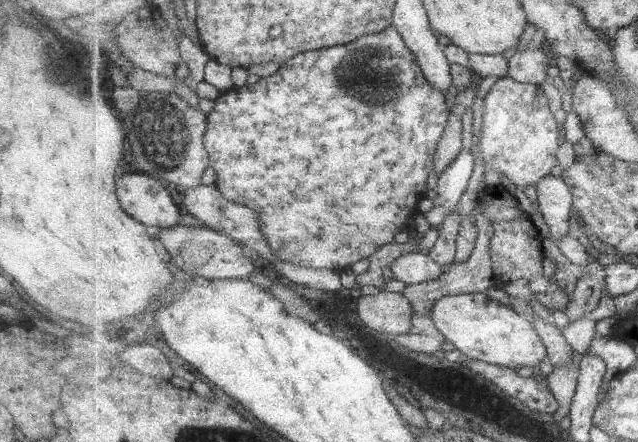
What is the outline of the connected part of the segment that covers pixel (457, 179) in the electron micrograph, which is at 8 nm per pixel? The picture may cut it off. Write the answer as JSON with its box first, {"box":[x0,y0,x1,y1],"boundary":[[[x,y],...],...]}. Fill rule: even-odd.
{"box":[423,149,475,229],"boundary":[[[463,149],[456,160],[451,163],[451,166],[440,174],[436,182],[437,187],[435,191],[438,195],[433,199],[434,205],[429,212],[423,214],[432,228],[439,229],[445,222],[445,219],[455,212],[457,204],[461,202],[461,196],[469,188],[473,172],[475,172],[475,153],[472,153],[471,150]]]}

